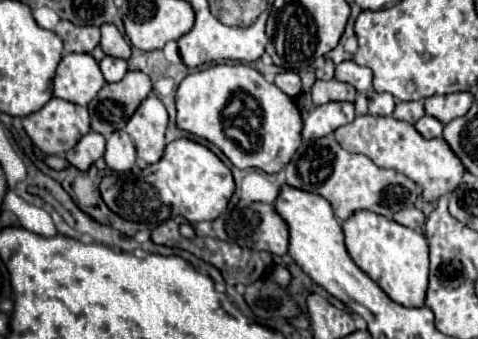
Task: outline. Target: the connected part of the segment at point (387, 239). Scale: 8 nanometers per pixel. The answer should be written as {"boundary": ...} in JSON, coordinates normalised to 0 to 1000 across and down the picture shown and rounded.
{"boundary":[[[743,625],[722,661],[722,720],[743,779],[772,808],[780,832],[831,897],[851,909],[889,903],[893,838],[897,838],[897,732],[885,690],[826,661],[805,637],[780,625]]]}

